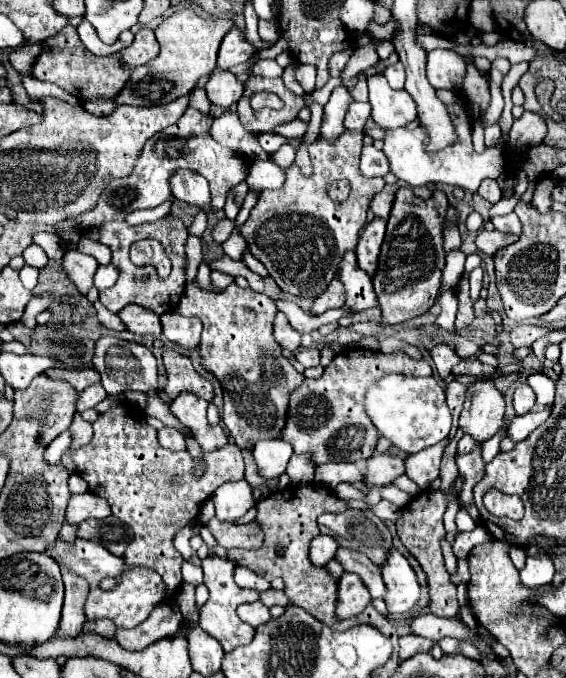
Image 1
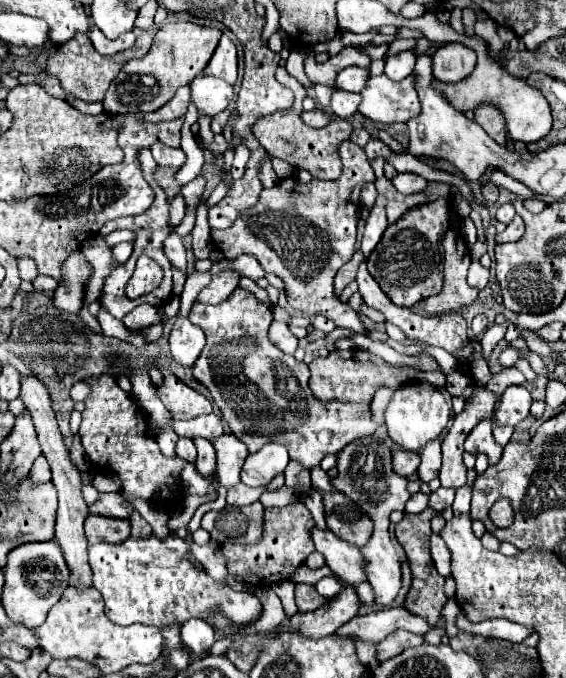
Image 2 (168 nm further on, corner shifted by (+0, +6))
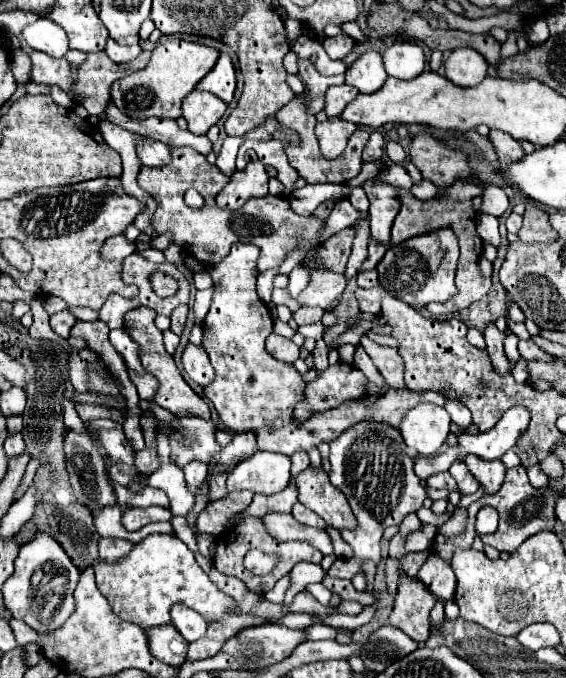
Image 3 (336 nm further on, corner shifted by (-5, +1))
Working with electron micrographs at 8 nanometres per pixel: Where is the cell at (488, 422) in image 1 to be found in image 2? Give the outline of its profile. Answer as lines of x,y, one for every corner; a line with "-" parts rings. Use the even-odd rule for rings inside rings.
479,420
477,426
469,432
465,440
465,450
467,452
485,452
489,456
489,464
495,464
503,452
503,448
497,444
493,432
491,432
491,422
489,420

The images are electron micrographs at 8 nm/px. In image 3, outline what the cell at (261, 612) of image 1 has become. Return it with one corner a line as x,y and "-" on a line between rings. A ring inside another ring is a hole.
150,535
144,541
136,543
132,553
116,565
104,561
96,563
96,583
100,593
108,599
114,613
130,623
140,627
156,627
170,623
168,609
174,603
184,603
196,609
208,623
228,617
228,611
234,609
234,599
224,595
208,575
198,567
194,553
178,539
170,535

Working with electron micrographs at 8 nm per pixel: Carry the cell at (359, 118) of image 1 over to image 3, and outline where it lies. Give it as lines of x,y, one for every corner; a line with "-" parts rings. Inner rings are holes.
336,85
336,87
330,87
328,93
326,93
326,103
324,103
324,113
328,117
338,117
344,107
348,105
348,101
352,101
352,97
358,95
358,89
352,87
352,85

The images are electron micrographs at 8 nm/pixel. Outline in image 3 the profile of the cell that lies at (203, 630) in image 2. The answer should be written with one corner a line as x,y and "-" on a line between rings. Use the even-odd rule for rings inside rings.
172,605
170,617
172,617
172,625
180,631
180,635
186,641
196,641
202,635
206,635
208,623
194,609
190,609
186,605

